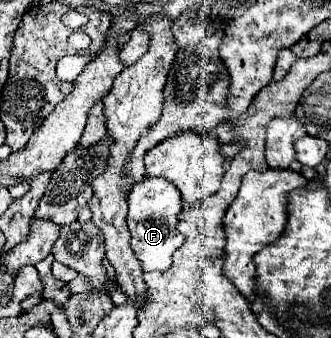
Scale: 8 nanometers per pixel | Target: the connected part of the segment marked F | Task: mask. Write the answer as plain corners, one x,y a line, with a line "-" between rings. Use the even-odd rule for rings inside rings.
145,178
143,182
137,182
131,188
127,204
129,204
127,226
131,232
131,248
139,258
143,270
167,272
173,264
175,250
183,244
183,236
177,230
177,218
181,212
179,190
163,178

